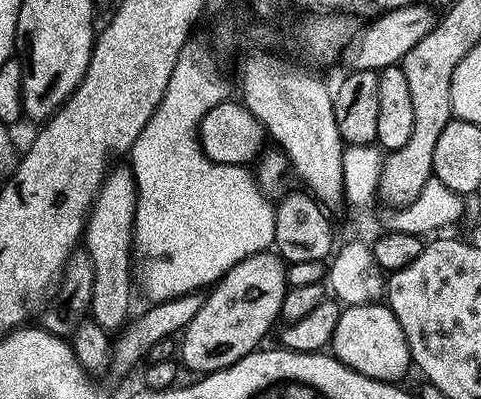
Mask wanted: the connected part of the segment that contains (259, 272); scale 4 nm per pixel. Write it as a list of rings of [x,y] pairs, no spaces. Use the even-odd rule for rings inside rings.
[[[272,249],[238,261],[204,295],[202,309],[198,309],[194,321],[179,336],[179,362],[192,371],[200,371],[196,373],[221,371],[257,350],[268,330],[275,328],[281,318],[283,297],[290,288],[287,269],[284,259]]]

